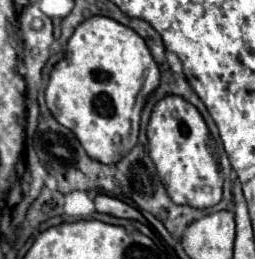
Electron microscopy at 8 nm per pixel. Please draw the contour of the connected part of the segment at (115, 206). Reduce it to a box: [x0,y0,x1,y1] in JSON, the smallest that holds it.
[94,194,136,218]

